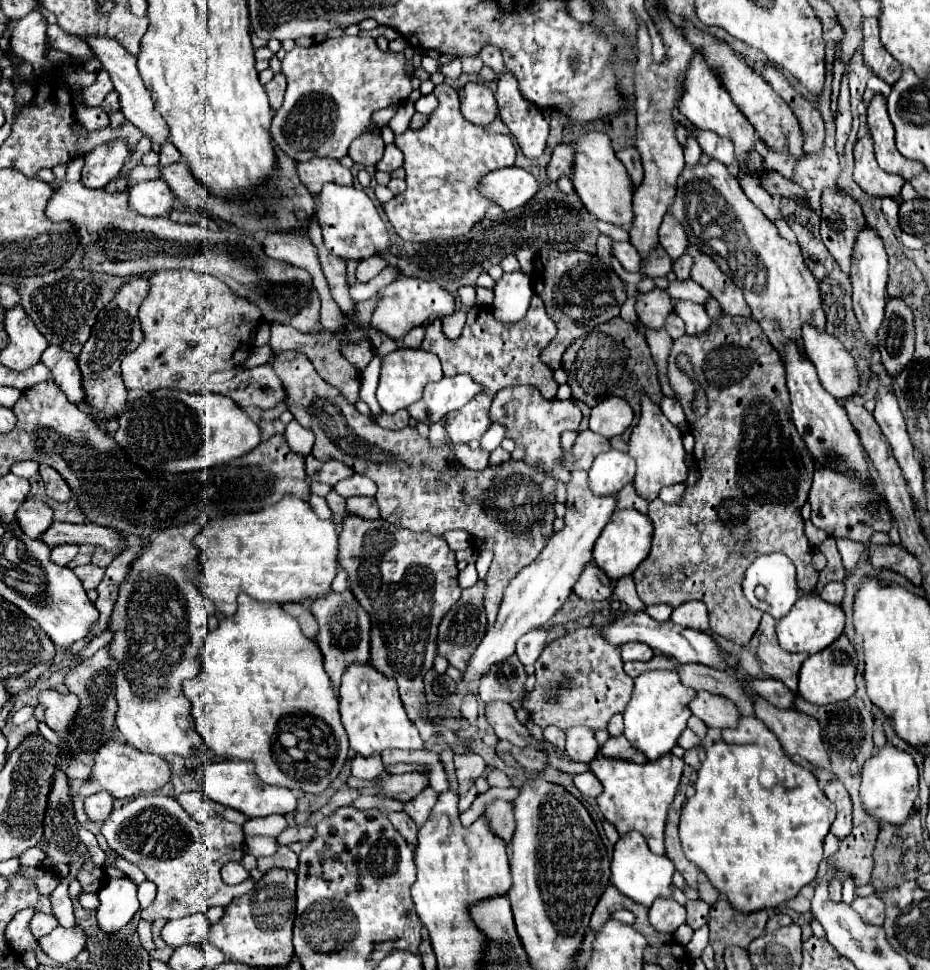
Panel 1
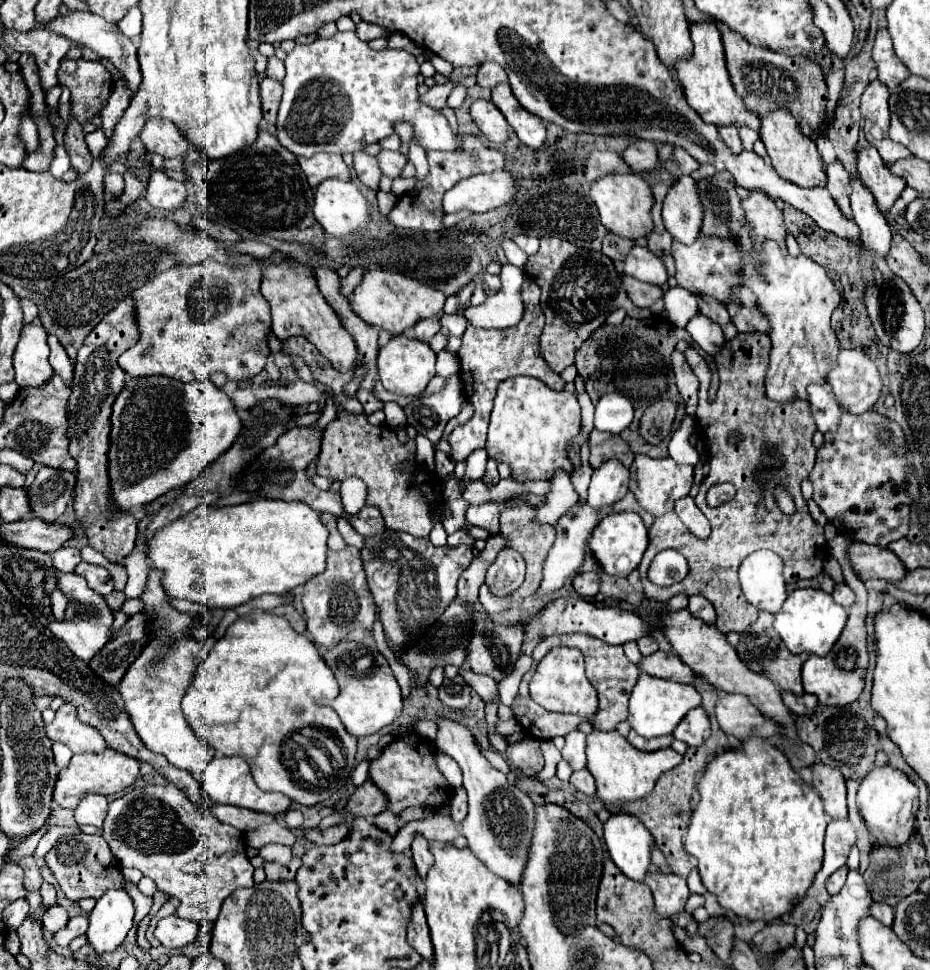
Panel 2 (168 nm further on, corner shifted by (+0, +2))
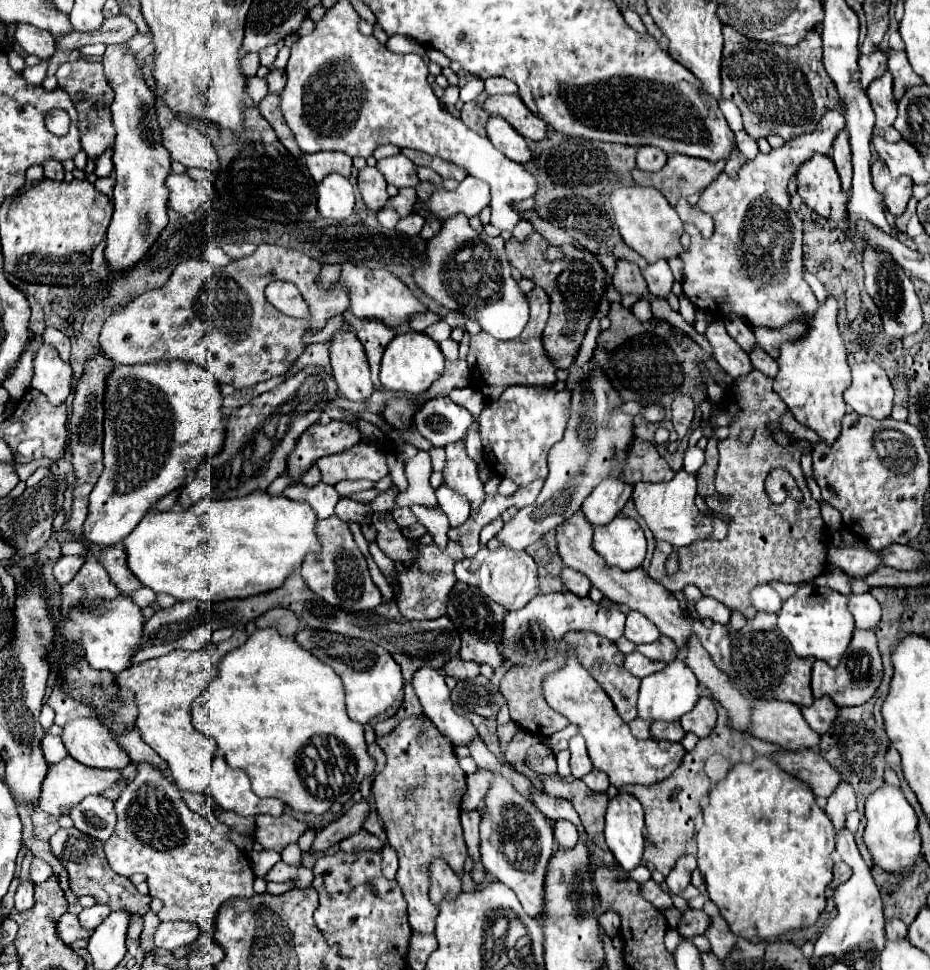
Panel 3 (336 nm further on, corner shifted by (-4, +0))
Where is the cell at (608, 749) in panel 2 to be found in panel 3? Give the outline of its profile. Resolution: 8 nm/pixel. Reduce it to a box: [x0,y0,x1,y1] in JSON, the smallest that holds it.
[544,652,686,788]

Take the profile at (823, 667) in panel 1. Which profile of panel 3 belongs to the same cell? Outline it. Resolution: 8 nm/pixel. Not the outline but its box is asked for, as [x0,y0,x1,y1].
[812,630,884,708]

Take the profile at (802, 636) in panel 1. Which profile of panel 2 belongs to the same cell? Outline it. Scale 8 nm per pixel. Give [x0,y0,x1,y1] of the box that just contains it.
[774,588,848,656]

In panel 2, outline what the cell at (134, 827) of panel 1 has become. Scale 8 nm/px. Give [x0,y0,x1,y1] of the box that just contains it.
[102,784,254,922]

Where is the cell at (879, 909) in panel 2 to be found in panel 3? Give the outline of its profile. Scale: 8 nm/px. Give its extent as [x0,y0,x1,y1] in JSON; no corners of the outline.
[886,920,908,940]

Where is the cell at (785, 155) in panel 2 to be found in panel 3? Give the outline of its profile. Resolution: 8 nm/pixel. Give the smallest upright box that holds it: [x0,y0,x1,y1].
[798,154,848,222]

